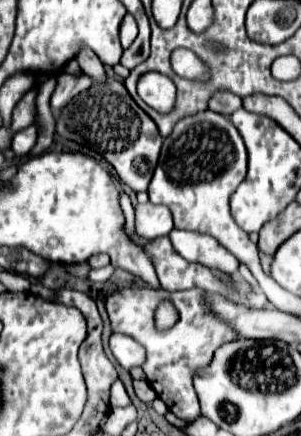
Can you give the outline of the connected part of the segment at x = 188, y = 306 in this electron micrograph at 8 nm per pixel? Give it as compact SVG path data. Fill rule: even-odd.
M126 288L114 292L106 300L106 310L112 322L114 332L122 332L132 336L136 342L140 342L146 348L146 362L144 362L144 374L148 384L156 390L158 398L162 398L168 406L170 412L174 412L182 420L196 420L200 416L200 406L198 406L198 396L192 386L192 376L196 368L206 366L212 360L214 350L236 338L236 332L228 326L222 324L218 318L206 312L202 306L202 290L192 288L184 292L166 292L166 290L148 290L148 288ZM164 298L170 298L170 302L176 306L180 318L178 322L168 328L168 330L158 330L156 328L156 308Z

